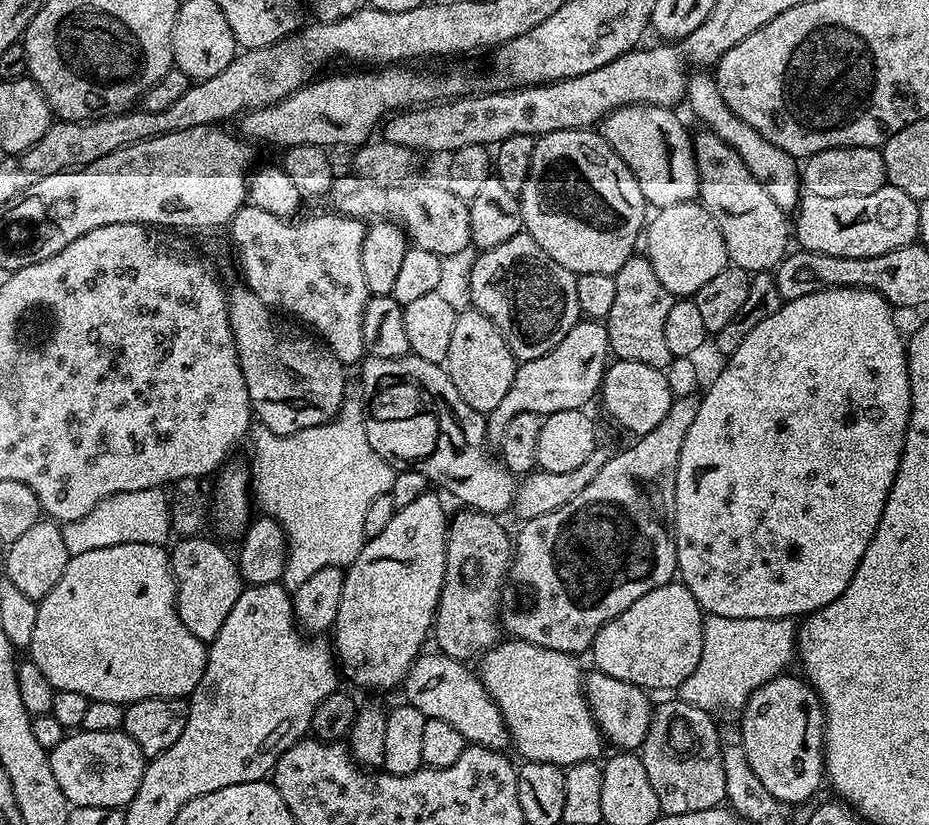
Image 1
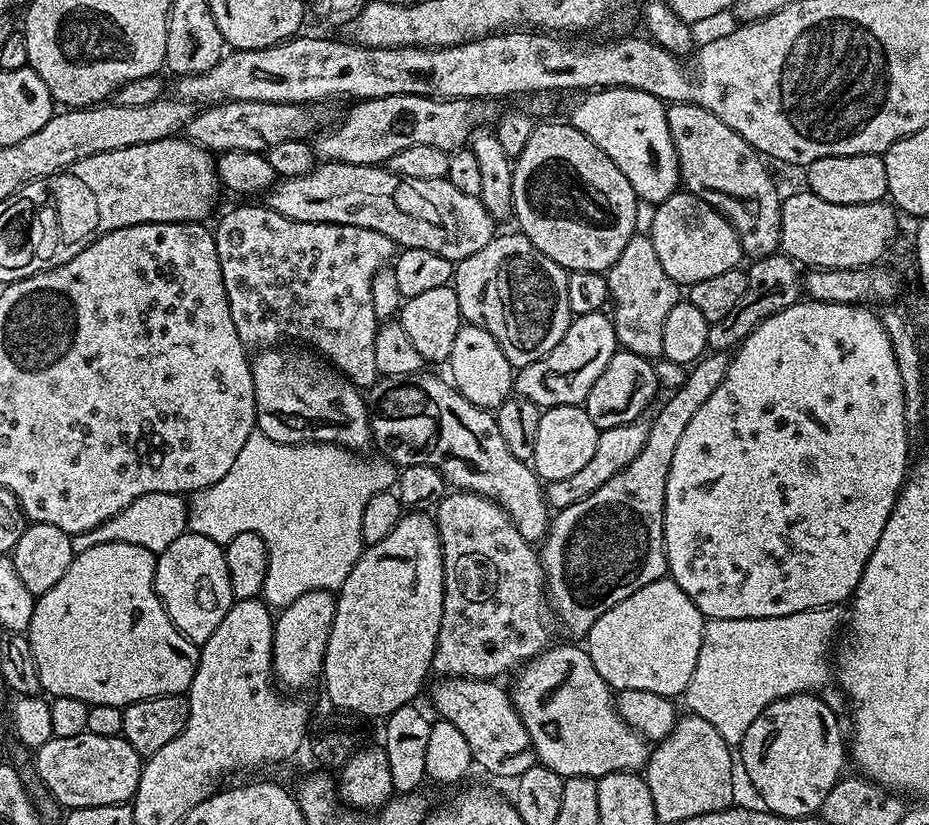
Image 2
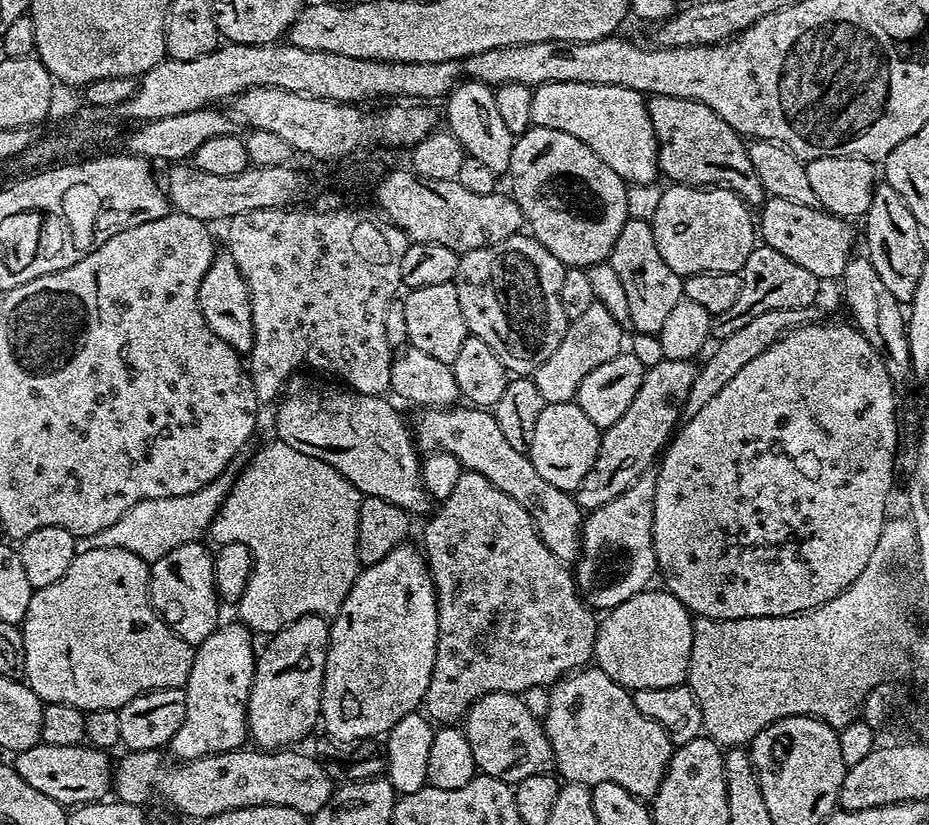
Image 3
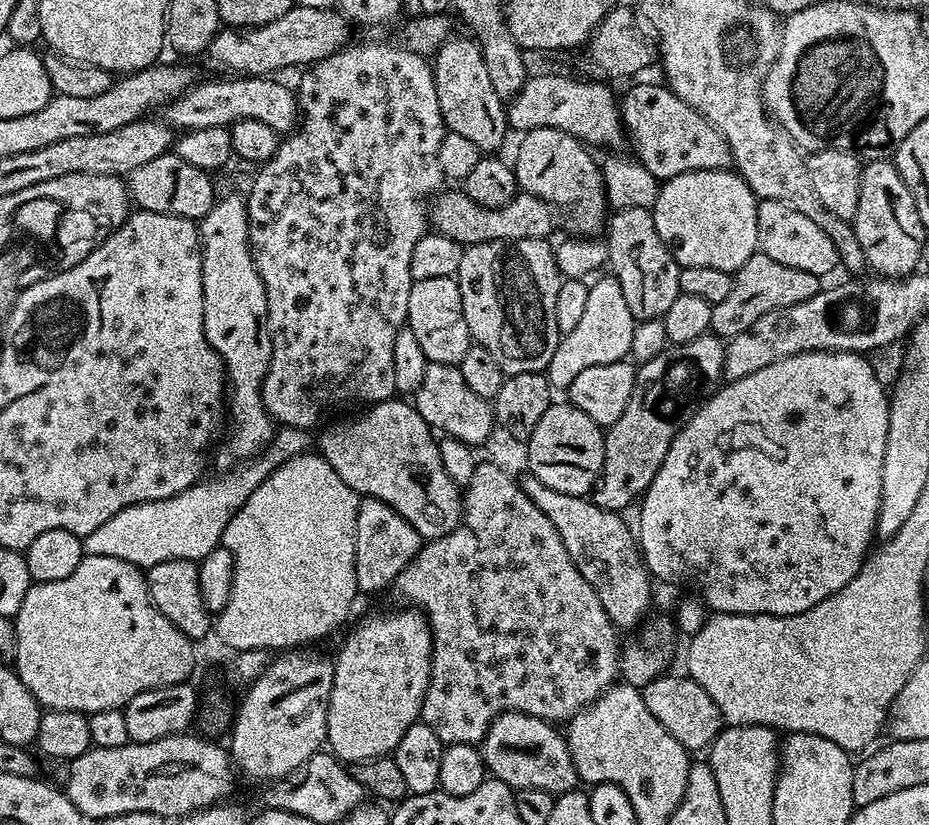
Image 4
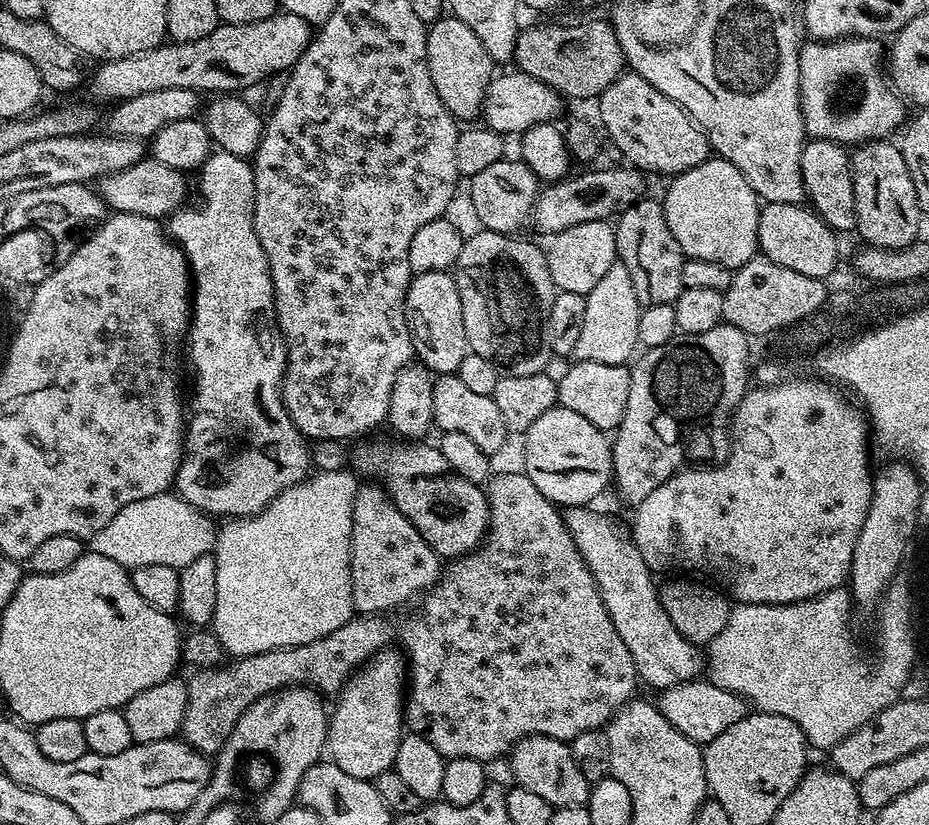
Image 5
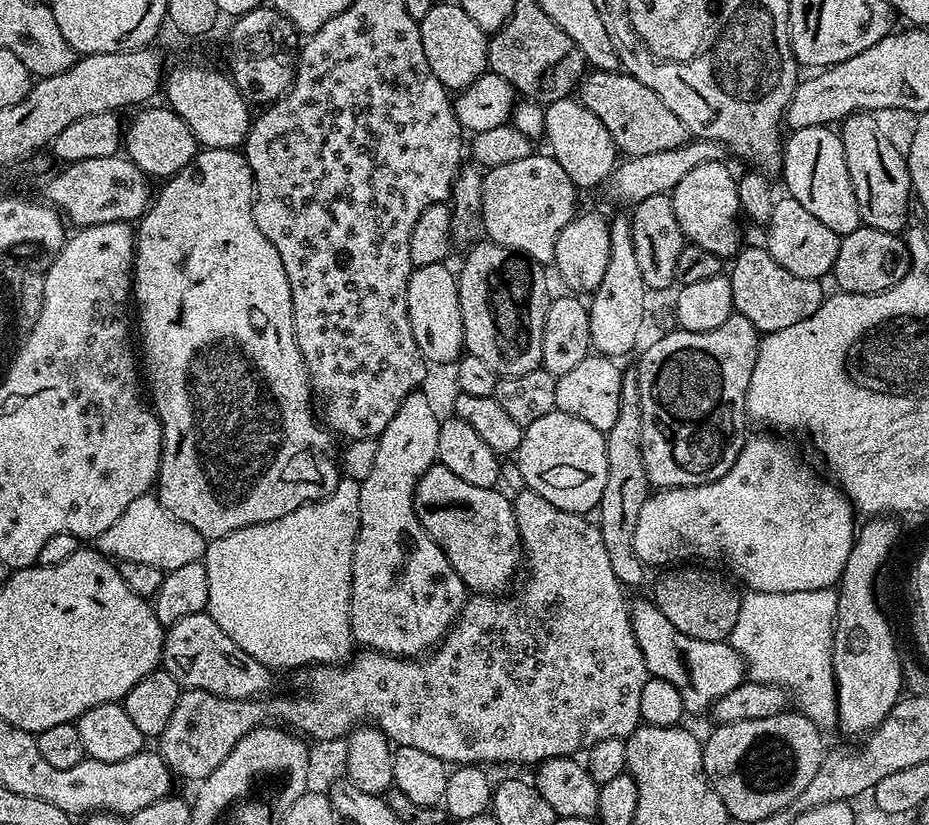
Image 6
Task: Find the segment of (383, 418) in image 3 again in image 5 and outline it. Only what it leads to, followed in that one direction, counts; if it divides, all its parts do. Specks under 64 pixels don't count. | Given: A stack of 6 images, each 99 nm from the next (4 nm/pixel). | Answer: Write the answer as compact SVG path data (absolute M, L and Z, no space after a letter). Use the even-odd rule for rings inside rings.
M392 439L396 440L357 443L356 453L353 451L350 456L351 467L361 477L364 475L382 485L437 556L455 558L473 552L488 531L489 506L485 489L453 470L446 458L442 458L439 447L424 444L428 442Z

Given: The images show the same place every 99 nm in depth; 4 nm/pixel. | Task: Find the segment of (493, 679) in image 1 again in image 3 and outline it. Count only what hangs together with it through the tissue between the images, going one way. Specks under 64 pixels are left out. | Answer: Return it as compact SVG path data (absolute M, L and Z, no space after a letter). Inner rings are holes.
M585 666L556 681L551 685L548 694L548 709L544 716L542 712L542 723L546 738L550 742L555 771L570 784L591 786L614 782L622 786L622 790L630 790L630 794L640 800L651 801L666 774L674 745L666 730L658 726L658 722L646 718L646 714L642 714L642 710L634 706L632 692L614 682L614 679L597 666Z

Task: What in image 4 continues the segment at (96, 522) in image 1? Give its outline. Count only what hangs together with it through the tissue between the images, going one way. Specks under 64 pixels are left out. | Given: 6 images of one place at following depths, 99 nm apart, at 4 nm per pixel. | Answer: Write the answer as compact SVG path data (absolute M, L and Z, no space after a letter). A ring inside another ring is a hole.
M277 427L272 439L256 455L233 463L229 472L224 472L213 480L201 479L170 498L138 502L134 506L118 510L114 518L106 518L98 530L90 530L90 534L82 537L85 556L118 558L141 570L171 560L199 562L206 558L206 554L210 554L210 550L221 547L230 518L238 514L246 498L250 498L250 494L254 494L254 490L266 482L270 473L278 470L278 466L290 462L290 458L305 455L311 449L308 448L311 444L313 447L312 435L306 428Z

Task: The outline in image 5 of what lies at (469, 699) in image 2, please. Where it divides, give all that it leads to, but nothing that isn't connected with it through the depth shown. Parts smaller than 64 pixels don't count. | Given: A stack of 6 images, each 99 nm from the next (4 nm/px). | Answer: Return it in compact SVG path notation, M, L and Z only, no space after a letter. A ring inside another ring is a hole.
M527 736L513 746L507 757L512 767L512 776L517 785L533 794L538 794L550 802L553 809L579 808L587 805L590 791L590 780L584 777L576 756L571 752L569 745L562 740L555 740L549 736Z

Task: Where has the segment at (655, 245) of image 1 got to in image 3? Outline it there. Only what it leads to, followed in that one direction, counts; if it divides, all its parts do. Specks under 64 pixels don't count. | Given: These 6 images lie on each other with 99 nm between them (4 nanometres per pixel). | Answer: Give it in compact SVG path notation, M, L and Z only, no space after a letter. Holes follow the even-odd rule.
M673 183L672 188L668 188L656 200L656 209L650 215L650 223L654 230L654 242L658 242L658 254L662 254L662 262L666 262L666 266L670 266L670 270L674 270L681 278L693 276L699 272L739 272L743 268L746 258L750 258L750 254L758 246L758 224L754 219L754 212L749 205L745 204L744 199L732 192L728 188L692 188L688 184Z

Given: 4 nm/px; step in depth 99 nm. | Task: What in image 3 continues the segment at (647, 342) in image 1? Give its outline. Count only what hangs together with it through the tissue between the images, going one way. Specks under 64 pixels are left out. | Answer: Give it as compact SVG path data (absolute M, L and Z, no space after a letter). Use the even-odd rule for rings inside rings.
M630 218L624 223L622 234L618 234L618 242L614 242L611 264L612 272L624 291L629 322L638 331L655 337L666 323L670 310L674 310L674 306L684 299L684 281L677 272L670 270L670 266L666 266L666 262L662 262L662 254L658 254L658 242L654 242L654 230L647 219Z

